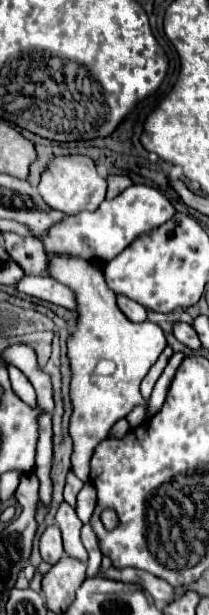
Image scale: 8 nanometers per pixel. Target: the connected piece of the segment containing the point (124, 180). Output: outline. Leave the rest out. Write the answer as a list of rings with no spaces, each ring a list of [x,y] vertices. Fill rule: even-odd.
[[[108,175],[108,199],[112,199],[112,197],[116,197],[118,193],[122,193],[124,189],[128,189],[130,185],[132,185],[132,181],[130,181],[130,177],[126,177],[126,175]]]

